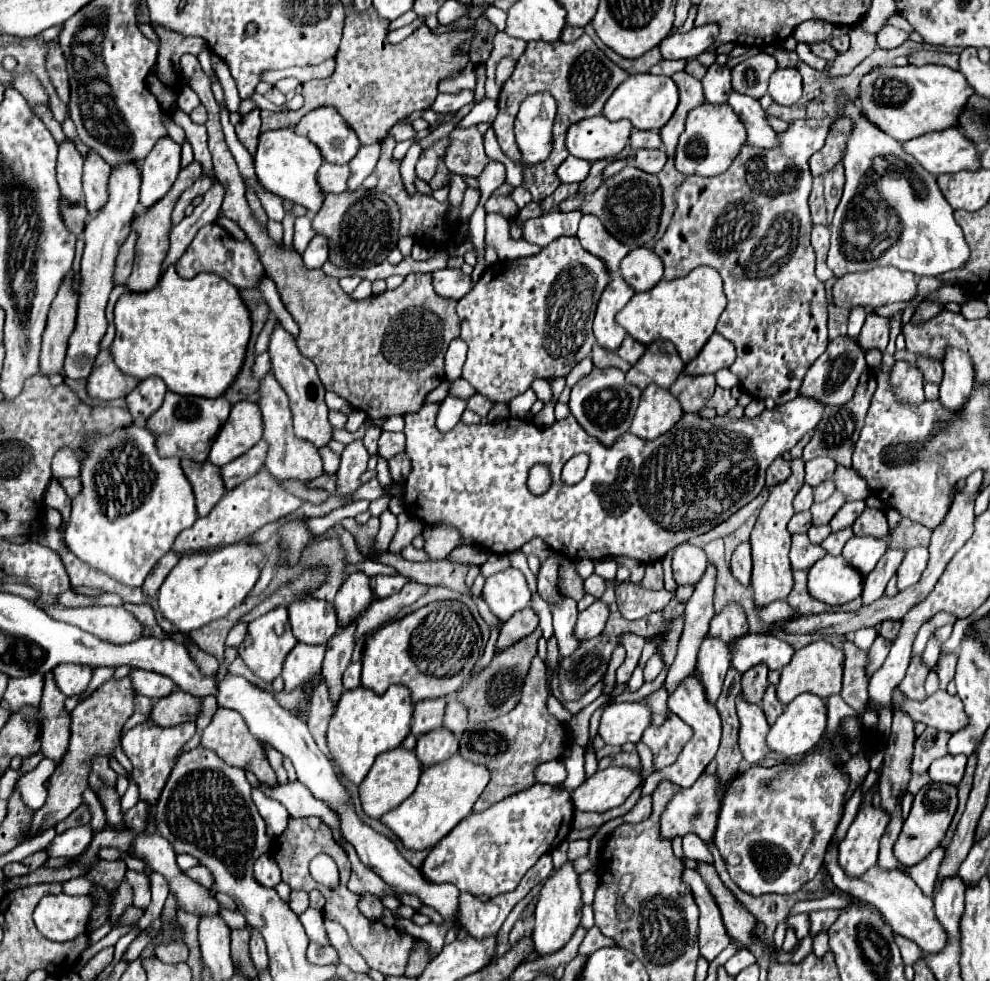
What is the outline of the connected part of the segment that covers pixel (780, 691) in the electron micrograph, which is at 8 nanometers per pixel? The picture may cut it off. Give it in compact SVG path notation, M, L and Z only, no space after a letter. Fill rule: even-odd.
M815 641L803 649L795 651L791 663L781 671L781 681L777 685L777 697L781 699L781 703L787 705L801 693L813 693L821 699L827 699L827 697L839 693L841 679L843 679L843 659L845 659L843 651L835 649L827 641Z

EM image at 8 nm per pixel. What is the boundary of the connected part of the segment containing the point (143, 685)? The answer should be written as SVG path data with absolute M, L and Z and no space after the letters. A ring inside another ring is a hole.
M131 669L129 677L133 681L135 691L139 695L145 695L145 697L151 697L151 699L161 699L161 697L167 697L175 691L175 683L165 675L153 675L149 671Z

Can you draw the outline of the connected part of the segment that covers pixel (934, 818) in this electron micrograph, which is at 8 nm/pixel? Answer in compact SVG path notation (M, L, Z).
M927 783L919 789L919 793L913 799L911 805L911 813L907 817L907 821L903 823L901 835L895 843L895 857L899 859L899 863L903 867L911 867L915 863L919 863L921 859L925 859L935 847L939 847L953 815L957 809L957 787L949 785L949 783Z

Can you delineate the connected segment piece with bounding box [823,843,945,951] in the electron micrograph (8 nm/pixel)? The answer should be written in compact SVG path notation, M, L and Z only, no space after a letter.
M829 843L827 847L823 865L829 871L831 881L837 889L861 899L863 903L869 903L881 915L881 919L893 929L893 933L915 941L923 951L939 951L945 945L945 933L941 933L941 925L937 923L937 917L933 915L933 899L923 895L921 889L913 883L913 879L909 879L907 873L899 869L885 871L875 865L857 879L847 877L837 863L837 845L833 843Z

